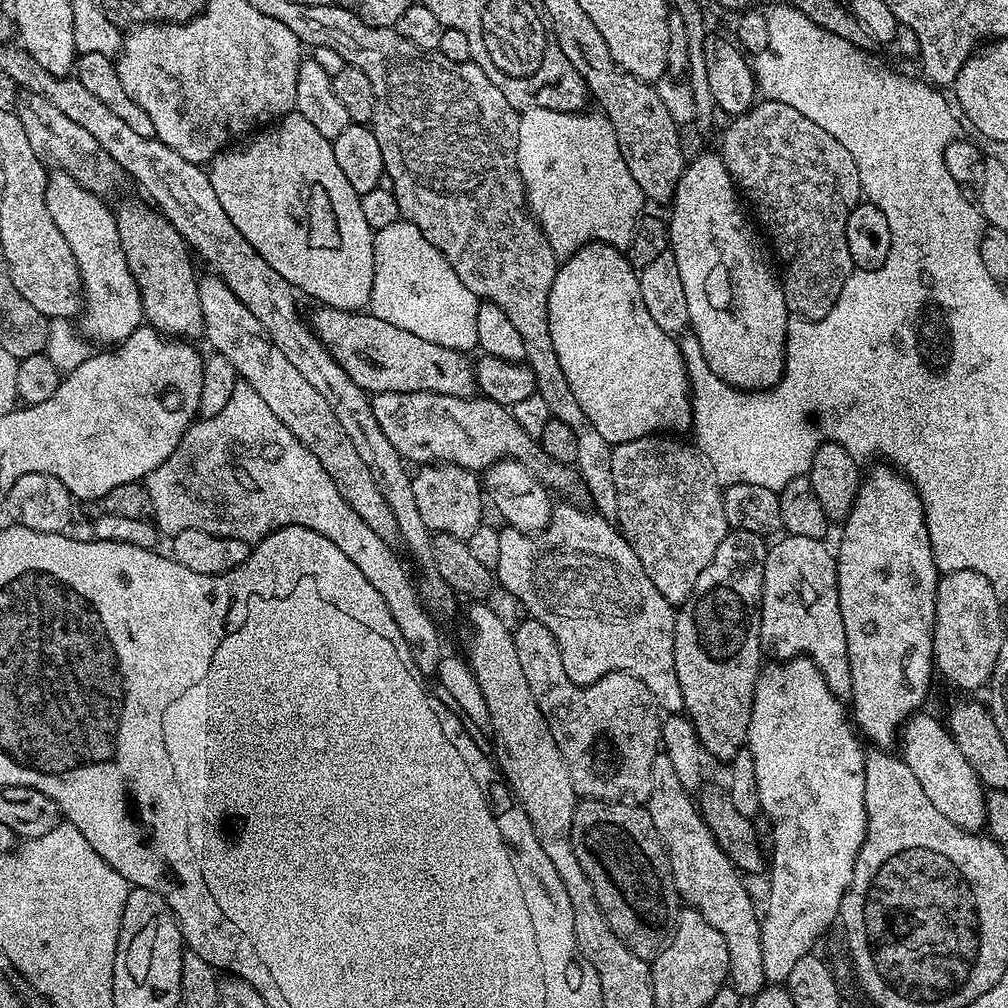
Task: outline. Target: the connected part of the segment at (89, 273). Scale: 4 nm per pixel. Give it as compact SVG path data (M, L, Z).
M59 170L53 171L48 178L48 185L46 186L46 206L50 210L50 218L54 218L54 226L58 226L58 230L62 230L62 238L66 238L66 242L70 242L70 250L76 259L76 265L80 271L79 283L82 285L82 311L78 316L78 328L82 333L84 340L94 342L97 340L100 346L115 346L120 341L130 338L130 334L134 334L134 330L138 330L145 323L144 307L142 306L142 294L138 290L138 286L134 282L134 274L130 270L130 266L126 260L126 254L122 250L122 242L118 238L118 226L116 225L116 218L113 209L107 208L104 205L105 201L99 196L95 196L90 190L86 190L81 184L75 180L68 172L61 172Z

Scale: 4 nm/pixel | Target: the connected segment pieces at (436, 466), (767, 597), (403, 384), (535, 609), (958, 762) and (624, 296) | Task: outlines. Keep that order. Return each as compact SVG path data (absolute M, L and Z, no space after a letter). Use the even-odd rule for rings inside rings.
M431 463L427 466L421 467L419 469L419 471L420 471L420 473L417 474L417 472L416 472L415 475L412 476L412 484L413 484L415 501L418 504L418 511L420 514L422 514L422 521L425 522L426 526L429 528L429 530L432 534L441 532L442 534L454 535L454 537L456 537L460 540L467 541L470 538L470 534L474 534L474 530L478 530L478 526L485 519L484 504L485 504L485 508L486 508L486 500L485 500L485 497L482 495L481 477L479 475L477 475L477 473L475 471L463 468L460 465L447 464L447 463Z
M785 535L769 547L764 581L760 587L760 639L777 652L780 658L807 656L820 668L830 690L841 698L851 697L852 679L846 650L846 626L842 626L842 610L838 606L836 585L836 557L824 540Z
M327 306L317 309L310 316L311 329L320 337L329 354L346 370L346 374L368 394L433 392L462 399L477 395L476 370L465 353L426 342L426 338L418 338L418 334L410 334L410 330L382 322L382 318L364 310L344 312Z
M557 503L552 510L552 520L541 532L529 534L519 532L513 528L505 527L498 538L499 553L498 566L494 569L495 579L525 608L527 615L533 620L542 622L550 630L550 634L555 638L556 645L562 658L562 670L566 670L566 678L575 684L593 684L603 678L607 672L628 672L631 676L636 676L650 690L650 694L657 702L657 705L665 713L680 714L684 712L684 699L682 698L682 686L678 686L678 670L674 670L674 626L676 625L677 609L662 594L658 594L658 589L654 587L654 582L650 582L646 570L642 570L642 562L638 562L638 554L630 546L630 542L624 537L623 532L615 523L604 520L595 511L587 510L583 512L580 508L575 508L575 503Z
M924 715L912 716L902 729L904 765L914 774L914 778L918 778L918 782L922 782L922 791L926 793L926 798L930 798L930 803L941 814L946 814L954 826L979 833L986 824L986 789L978 774L974 774L974 766L970 766L962 750L958 750L947 727L941 721L939 724L934 717Z
M587 244L579 248L574 255L567 257L557 267L554 286L550 286L550 302L548 303L548 321L550 322L550 338L554 342L554 351L558 354L558 363L562 366L562 374L566 374L566 382L570 382L570 394L574 394L578 406L590 418L594 430L606 438L612 445L622 442L634 442L634 438L651 436L653 434L680 434L688 432L692 427L692 398L688 387L688 371L680 353L677 337L673 333L662 330L654 318L650 318L650 310L646 310L646 301L642 298L640 278L637 269L628 261L627 255L621 249L609 244Z

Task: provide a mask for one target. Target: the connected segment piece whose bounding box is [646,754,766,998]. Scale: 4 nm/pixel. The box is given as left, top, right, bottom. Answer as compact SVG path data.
M656 755L654 766L650 766L650 778L652 785L646 807L650 818L654 818L654 830L658 830L664 849L668 852L676 891L687 907L700 912L702 918L706 918L706 922L710 922L710 926L714 926L714 930L726 938L726 950L730 954L728 980L731 987L741 997L755 997L766 984L762 964L761 917L758 908L752 905L752 896L744 885L745 877L718 846L714 834L700 816L693 795L682 786L668 756Z

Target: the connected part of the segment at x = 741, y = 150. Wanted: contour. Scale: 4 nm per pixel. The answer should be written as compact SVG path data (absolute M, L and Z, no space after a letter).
M761 99L731 123L724 132L724 145L718 148L718 152L724 157L726 170L743 199L752 203L751 211L754 216L756 211L755 219L758 224L760 219L761 224L759 227L768 231L771 251L774 256L776 251L780 259L779 271L789 313L802 320L826 318L838 302L842 286L846 286L854 274L850 246L846 246L846 222L862 203L858 166L854 158L850 158L850 150L846 150L834 134L826 134L822 126L810 122L806 114L798 114L798 110L794 110L794 106L786 106L786 102Z

